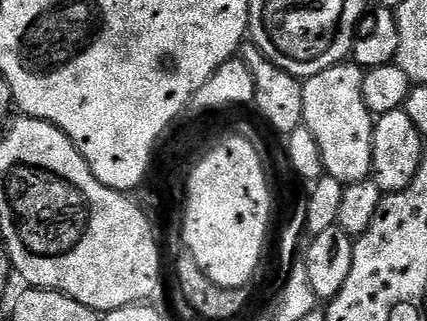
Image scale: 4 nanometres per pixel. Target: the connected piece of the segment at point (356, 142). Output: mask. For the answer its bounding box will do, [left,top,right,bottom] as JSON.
[303,62,375,186]

